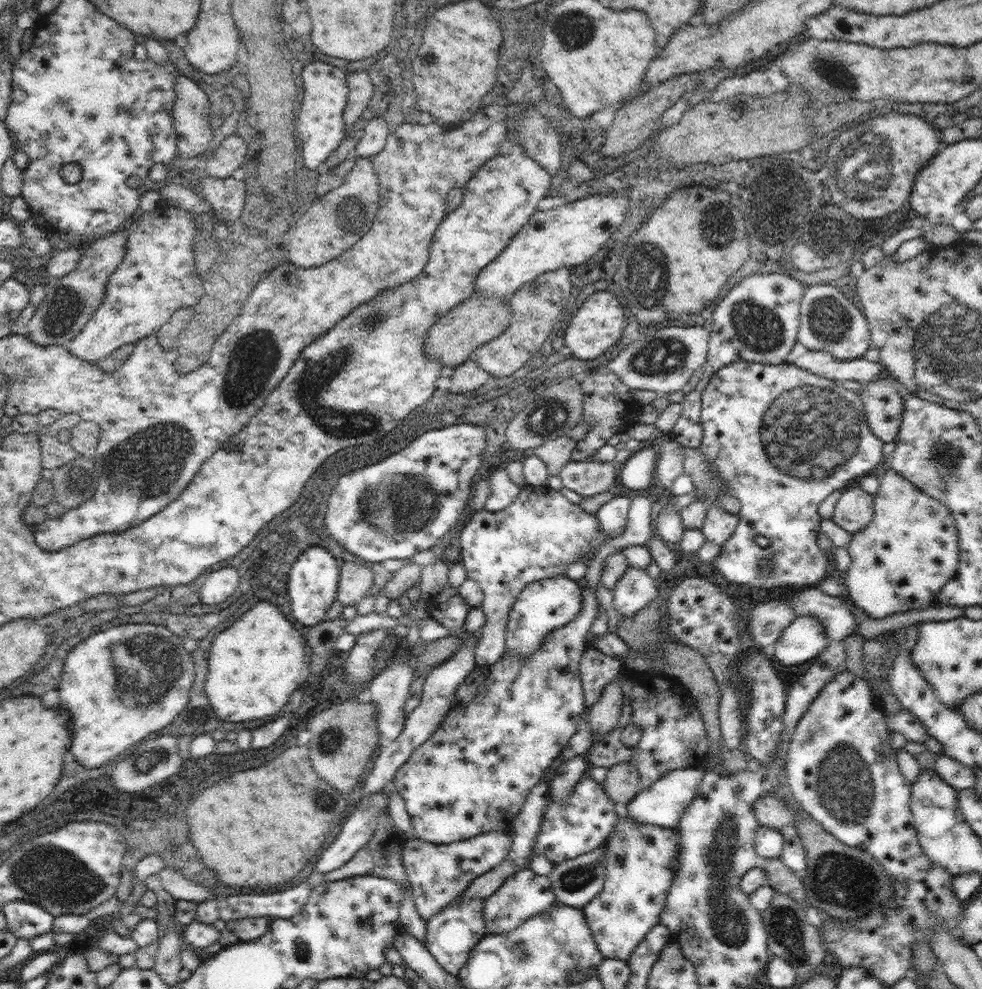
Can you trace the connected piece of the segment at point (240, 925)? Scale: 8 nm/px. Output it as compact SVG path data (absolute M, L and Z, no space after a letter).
M246 917L235 921L228 921L220 931L220 943L228 945L238 944L239 942L256 940L268 932L270 928L270 917Z

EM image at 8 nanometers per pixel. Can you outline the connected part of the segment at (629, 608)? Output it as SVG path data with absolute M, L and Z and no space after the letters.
M628 566L613 592L614 606L623 617L636 615L658 594L654 579L648 571L635 566Z

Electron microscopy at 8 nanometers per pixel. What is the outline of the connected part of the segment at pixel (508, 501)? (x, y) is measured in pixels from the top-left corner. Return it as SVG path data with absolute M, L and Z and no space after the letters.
M507 469L492 472L490 478L490 495L484 508L496 512L510 506L519 496L521 488L512 481Z

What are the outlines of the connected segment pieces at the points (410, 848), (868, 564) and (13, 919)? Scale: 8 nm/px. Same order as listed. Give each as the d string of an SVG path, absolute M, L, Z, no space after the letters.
M505 830L482 833L445 845L426 842L416 836L407 839L402 848L402 865L413 887L414 903L422 919L428 922L432 915L462 896L474 878L490 871L508 856L512 844L513 838Z
M890 467L880 480L880 488L873 496L874 518L866 528L852 533L847 546L852 563L842 574L841 582L848 600L872 618L881 619L893 613L940 606L936 603L936 595L956 575L960 561L958 528L952 512L940 500L928 496L897 473Z
M13 900L2 906L8 930L16 938L30 940L53 928L53 916L40 905L24 900Z

